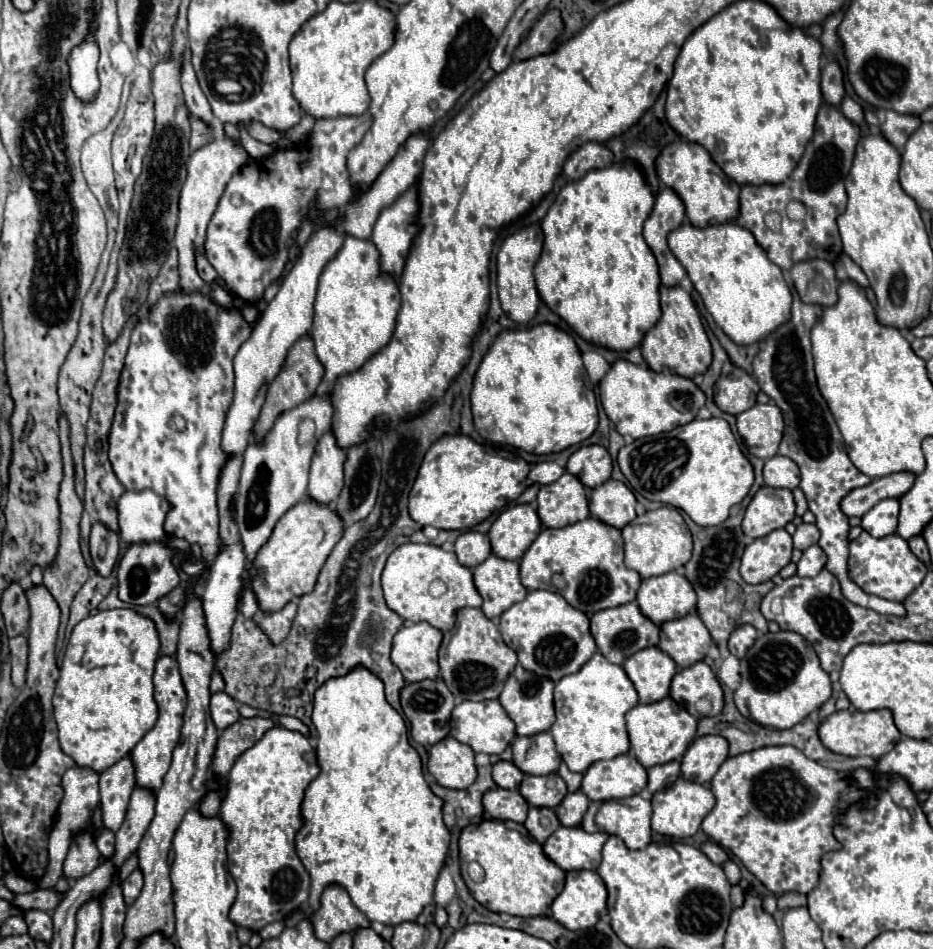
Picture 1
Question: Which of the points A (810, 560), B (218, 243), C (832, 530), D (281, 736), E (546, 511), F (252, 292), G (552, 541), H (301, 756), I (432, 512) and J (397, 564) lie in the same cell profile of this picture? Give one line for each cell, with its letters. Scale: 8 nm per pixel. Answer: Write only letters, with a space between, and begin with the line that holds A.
A
B F
C
D H
E
G
I
J

